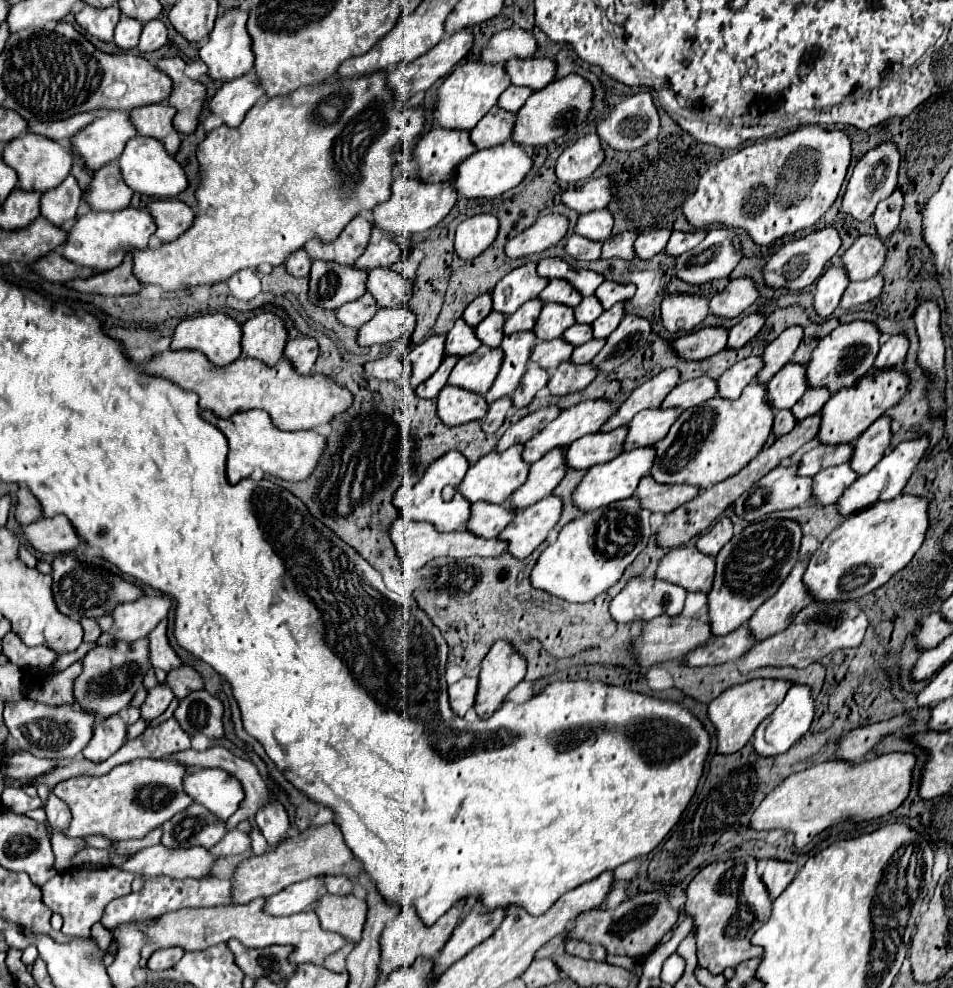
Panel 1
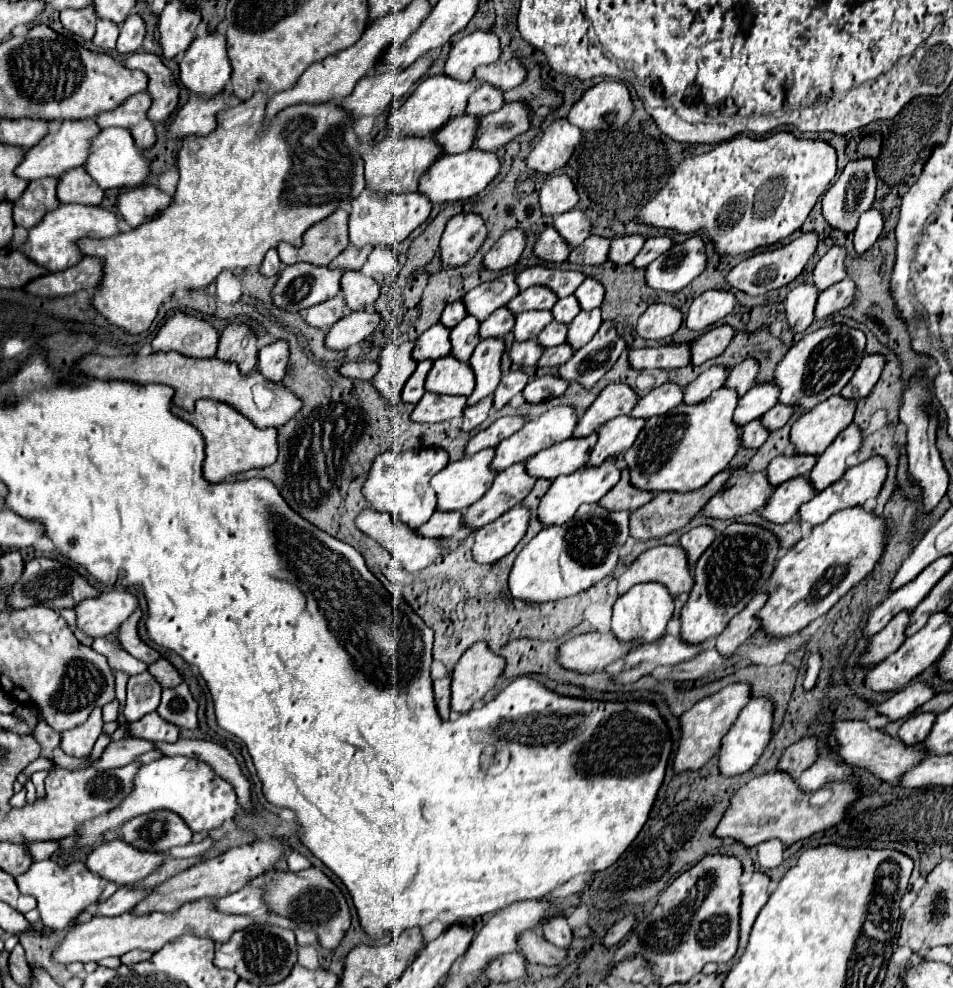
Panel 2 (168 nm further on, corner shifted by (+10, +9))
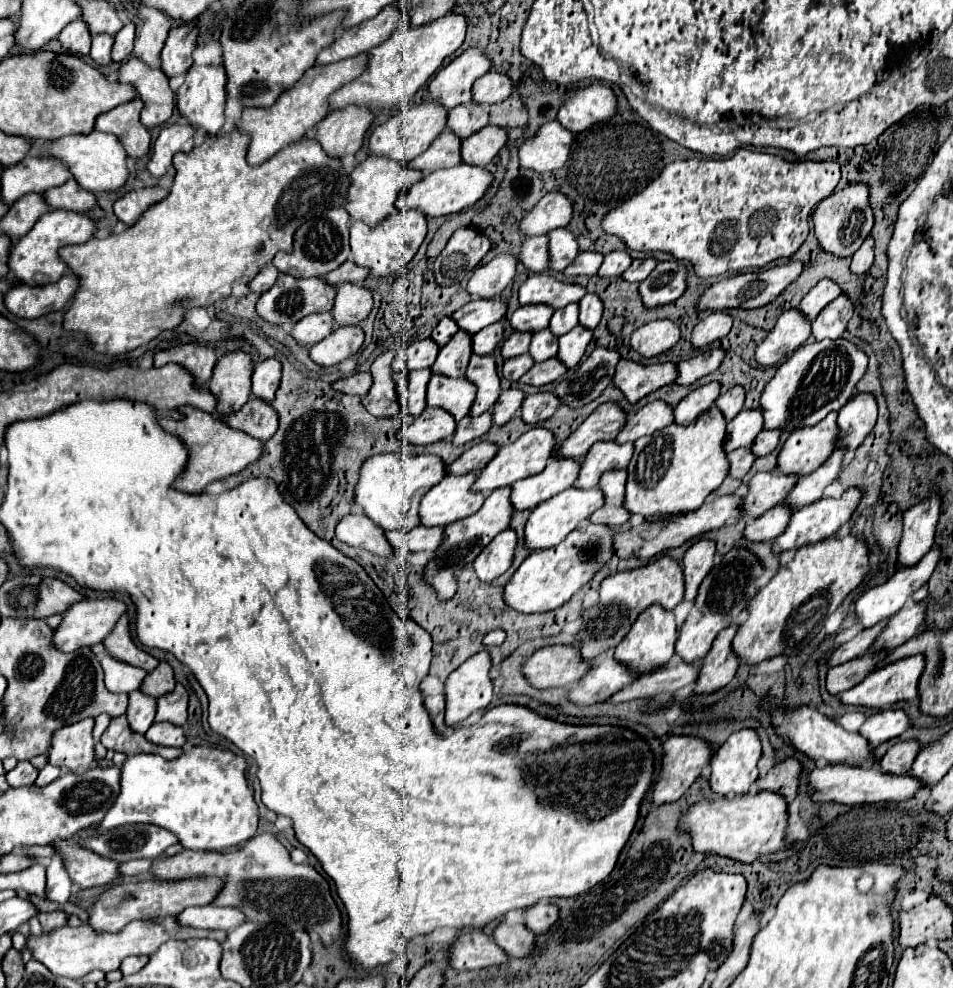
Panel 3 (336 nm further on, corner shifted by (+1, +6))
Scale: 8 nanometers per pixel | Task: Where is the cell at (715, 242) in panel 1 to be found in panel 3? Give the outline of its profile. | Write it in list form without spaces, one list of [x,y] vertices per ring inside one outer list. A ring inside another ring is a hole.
[[[679,259],[661,261],[639,285],[643,303],[647,307],[657,307],[679,299],[687,289],[687,273],[685,263]]]

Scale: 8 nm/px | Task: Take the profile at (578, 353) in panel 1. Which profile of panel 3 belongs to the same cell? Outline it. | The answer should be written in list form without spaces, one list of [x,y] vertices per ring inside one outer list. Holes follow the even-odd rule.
[[[547,359],[543,363],[535,363],[531,367],[531,371],[527,371],[521,377],[521,383],[531,383],[531,385],[545,385],[551,383],[555,379],[559,379],[561,375],[567,373],[567,367],[559,361],[559,359]]]

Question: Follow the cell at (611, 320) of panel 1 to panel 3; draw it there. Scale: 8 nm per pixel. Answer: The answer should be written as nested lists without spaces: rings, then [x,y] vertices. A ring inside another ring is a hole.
[[[577,325],[575,329],[571,329],[569,333],[559,337],[557,359],[561,359],[569,369],[573,369],[585,355],[585,349],[591,343],[591,339],[593,339],[593,331]]]

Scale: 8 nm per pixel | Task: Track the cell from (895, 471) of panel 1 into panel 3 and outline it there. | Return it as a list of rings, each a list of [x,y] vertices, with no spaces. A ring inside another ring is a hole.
[[[849,487],[839,499],[823,497],[823,499],[819,499],[817,503],[811,503],[811,505],[805,505],[805,507],[801,507],[801,509],[797,509],[797,511],[791,515],[791,521],[789,521],[785,533],[775,539],[773,551],[781,553],[781,551],[789,551],[789,549],[793,549],[793,547],[799,549],[799,547],[803,547],[803,545],[817,543],[817,541],[821,541],[821,539],[831,537],[841,525],[845,525],[845,523],[851,521],[853,513],[857,511],[857,505],[859,505],[861,497],[863,497],[861,487]]]

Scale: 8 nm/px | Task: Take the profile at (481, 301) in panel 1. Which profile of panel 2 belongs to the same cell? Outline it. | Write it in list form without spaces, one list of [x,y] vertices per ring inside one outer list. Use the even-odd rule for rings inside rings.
[[[458,300],[458,302],[452,302],[452,304],[448,304],[446,308],[444,308],[444,312],[442,312],[442,316],[440,316],[440,324],[444,324],[446,328],[454,328],[458,322],[462,322],[466,318],[466,308],[464,308],[464,304]]]

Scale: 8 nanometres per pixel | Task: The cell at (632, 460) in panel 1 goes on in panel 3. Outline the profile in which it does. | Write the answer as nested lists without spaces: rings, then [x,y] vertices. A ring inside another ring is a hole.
[[[567,487],[565,491],[553,495],[553,499],[547,499],[537,509],[533,509],[533,513],[525,525],[525,547],[547,549],[547,547],[559,545],[581,521],[589,519],[593,511],[601,509],[603,503],[605,503],[605,495],[599,487],[593,487],[593,489]]]

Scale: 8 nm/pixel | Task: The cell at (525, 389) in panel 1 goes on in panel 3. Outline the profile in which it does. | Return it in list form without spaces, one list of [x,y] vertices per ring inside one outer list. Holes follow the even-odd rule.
[[[507,389],[499,395],[495,407],[493,407],[493,423],[495,425],[503,425],[507,423],[521,407],[525,399],[525,393],[521,389]]]

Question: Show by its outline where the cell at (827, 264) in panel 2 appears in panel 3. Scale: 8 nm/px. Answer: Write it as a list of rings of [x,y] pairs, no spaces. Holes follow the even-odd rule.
[[[821,279],[805,297],[803,301],[799,303],[799,309],[809,317],[809,319],[815,319],[819,315],[819,311],[831,303],[835,297],[841,295],[841,287],[831,281],[831,279]]]

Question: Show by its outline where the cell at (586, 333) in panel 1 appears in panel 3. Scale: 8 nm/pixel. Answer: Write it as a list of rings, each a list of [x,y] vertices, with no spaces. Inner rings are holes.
[[[541,329],[541,331],[533,333],[533,341],[531,341],[531,347],[529,347],[531,357],[537,363],[555,357],[557,355],[557,349],[559,349],[559,343],[557,341],[559,339],[549,329]]]

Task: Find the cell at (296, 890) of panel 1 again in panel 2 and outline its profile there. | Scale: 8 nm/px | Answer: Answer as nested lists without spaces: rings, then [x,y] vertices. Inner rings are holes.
[[[248,884],[230,896],[218,898],[216,904],[212,904],[212,906],[218,908],[218,912],[222,912],[222,914],[250,914],[254,910],[264,908],[262,890],[256,888],[256,884]]]

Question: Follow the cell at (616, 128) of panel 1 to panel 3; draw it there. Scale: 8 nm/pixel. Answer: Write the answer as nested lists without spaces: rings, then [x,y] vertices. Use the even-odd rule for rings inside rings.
[[[593,83],[571,91],[559,109],[559,123],[573,131],[585,131],[597,123],[605,123],[617,115],[617,95],[609,85]]]

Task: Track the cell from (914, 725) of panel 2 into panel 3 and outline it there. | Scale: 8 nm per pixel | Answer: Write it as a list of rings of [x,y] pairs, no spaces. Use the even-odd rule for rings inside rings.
[[[917,739],[899,741],[883,755],[879,765],[883,771],[889,771],[889,773],[909,773],[919,749],[921,749],[921,743]]]

